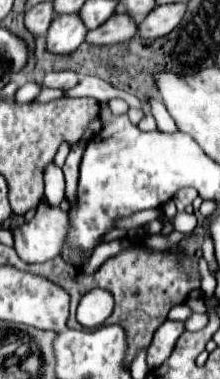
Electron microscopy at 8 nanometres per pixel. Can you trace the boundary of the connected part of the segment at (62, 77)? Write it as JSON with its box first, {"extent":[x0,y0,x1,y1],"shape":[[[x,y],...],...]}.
{"extent":[41,72,79,90],"shape":[[[53,72],[53,74],[45,74],[45,78],[41,80],[43,86],[47,88],[61,88],[61,90],[69,90],[79,82],[79,74],[75,72]]]}

